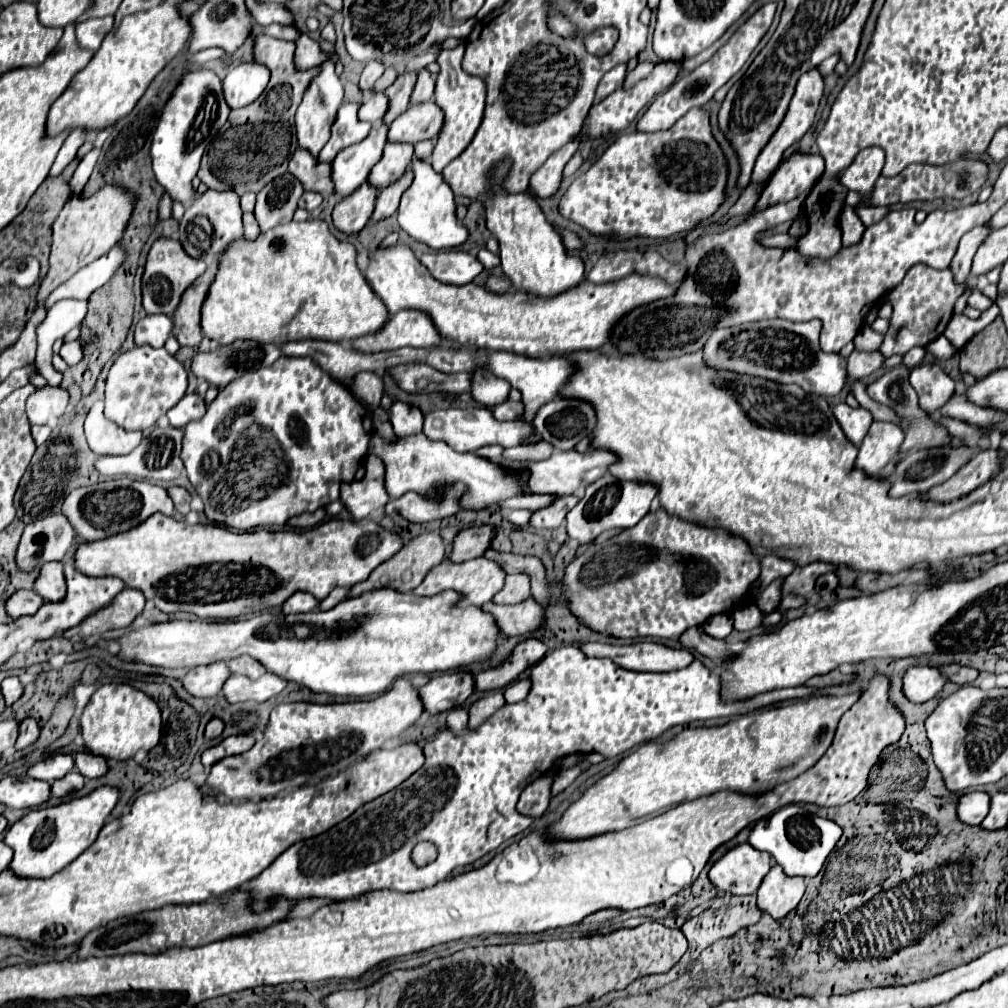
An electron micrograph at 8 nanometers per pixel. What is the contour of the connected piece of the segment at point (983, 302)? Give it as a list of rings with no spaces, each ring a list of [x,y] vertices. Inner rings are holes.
[[[973,289],[971,297],[969,297],[969,305],[975,307],[975,309],[979,309],[979,311],[985,311],[985,309],[989,309],[993,305],[993,301],[989,297],[985,297],[979,289]]]

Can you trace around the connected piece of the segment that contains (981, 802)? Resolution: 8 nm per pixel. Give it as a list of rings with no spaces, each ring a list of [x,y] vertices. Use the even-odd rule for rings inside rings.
[[[969,791],[963,793],[957,801],[957,817],[963,823],[969,825],[979,825],[989,811],[989,795],[981,791]]]

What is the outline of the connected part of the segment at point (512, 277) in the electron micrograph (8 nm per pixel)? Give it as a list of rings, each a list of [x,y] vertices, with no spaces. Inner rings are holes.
[[[497,189],[485,203],[487,207],[487,229],[499,241],[501,267],[505,277],[517,291],[527,291],[537,297],[557,297],[567,289],[579,285],[585,277],[584,263],[579,255],[569,253],[563,245],[563,237],[557,229],[547,223],[539,205],[533,197],[519,193],[507,195]]]

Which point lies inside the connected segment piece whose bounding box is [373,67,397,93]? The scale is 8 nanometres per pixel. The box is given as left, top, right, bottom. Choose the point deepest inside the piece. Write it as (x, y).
(389, 76)

